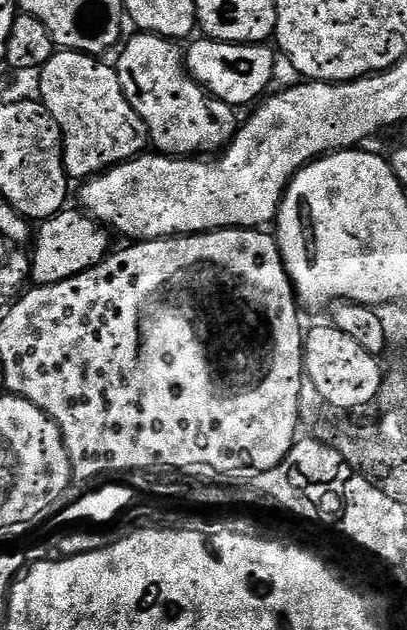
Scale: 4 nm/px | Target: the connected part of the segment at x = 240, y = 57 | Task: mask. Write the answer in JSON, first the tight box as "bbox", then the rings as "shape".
{"bbox":[184,36,278,108],"shape":[[[201,36],[198,42],[192,42],[188,43],[189,50],[187,46],[184,53],[185,67],[208,94],[223,100],[227,105],[234,108],[252,107],[262,97],[260,94],[272,84],[278,58],[272,45],[217,42],[208,36]]]}

